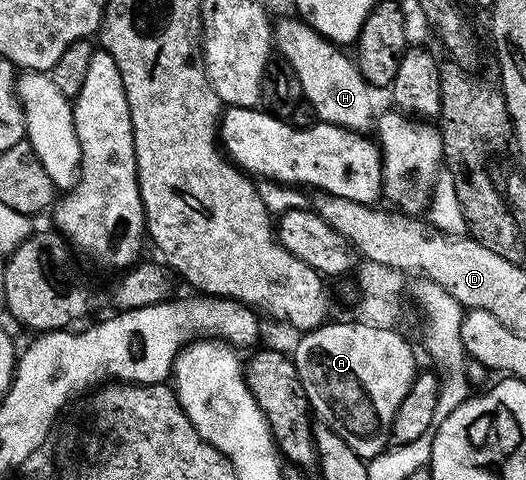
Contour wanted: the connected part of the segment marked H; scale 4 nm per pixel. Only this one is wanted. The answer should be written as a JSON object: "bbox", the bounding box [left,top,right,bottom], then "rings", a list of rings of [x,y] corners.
{"bbox":[272,16,386,131],"rings":[[[292,16],[280,21],[276,20],[272,28],[272,42],[279,57],[289,62],[296,76],[300,79],[303,99],[316,110],[321,123],[340,125],[350,131],[367,131],[369,125],[373,125],[376,111],[374,103],[386,96],[385,91],[378,87],[372,87],[360,74],[357,63],[350,57],[344,56],[343,52],[333,41],[327,40],[314,28],[308,27],[300,18]]]}

